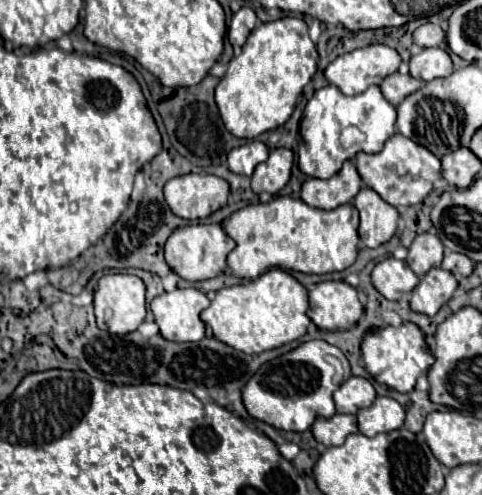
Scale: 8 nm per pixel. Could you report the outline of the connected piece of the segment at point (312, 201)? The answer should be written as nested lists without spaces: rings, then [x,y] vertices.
[[[345,161],[343,169],[331,179],[307,179],[301,187],[301,199],[309,207],[335,209],[351,203],[361,189],[361,177],[353,161]]]

